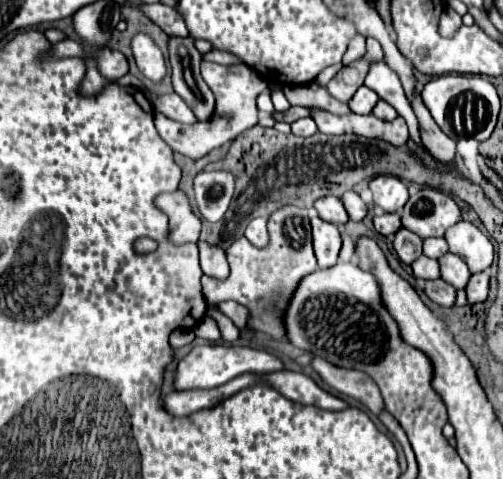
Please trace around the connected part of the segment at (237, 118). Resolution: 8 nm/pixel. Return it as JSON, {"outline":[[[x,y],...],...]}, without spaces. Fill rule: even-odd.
{"outline":[[[203,61],[201,65],[201,75],[205,79],[205,83],[211,87],[211,91],[215,93],[215,101],[217,101],[217,111],[215,117],[209,123],[201,123],[197,121],[195,125],[181,125],[169,117],[165,117],[163,113],[155,113],[155,127],[161,135],[161,139],[175,151],[191,157],[191,159],[199,159],[205,153],[213,151],[215,147],[221,147],[223,143],[235,139],[239,133],[251,129],[253,125],[257,125],[257,105],[255,99],[261,91],[267,89],[267,81],[263,79],[263,75],[259,75],[257,71],[253,71],[247,65],[219,65],[219,63],[209,63]]]}

